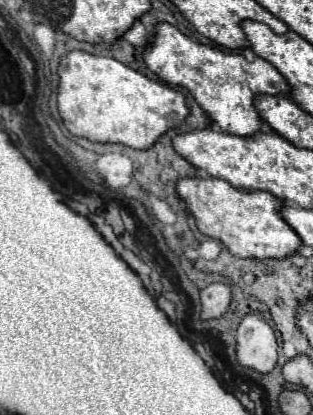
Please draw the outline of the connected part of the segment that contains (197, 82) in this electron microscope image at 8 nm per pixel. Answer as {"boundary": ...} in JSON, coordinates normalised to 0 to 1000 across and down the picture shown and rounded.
{"boundary":[[[534,53],[502,63],[502,87],[463,125],[463,154],[521,198],[597,212],[668,284],[706,313],[751,328],[815,328],[840,308],[840,284],[815,260],[821,231],[930,231],[923,198],[853,145],[821,135],[796,149],[764,125],[725,130],[719,120],[681,120],[674,111],[629,106]]]}

